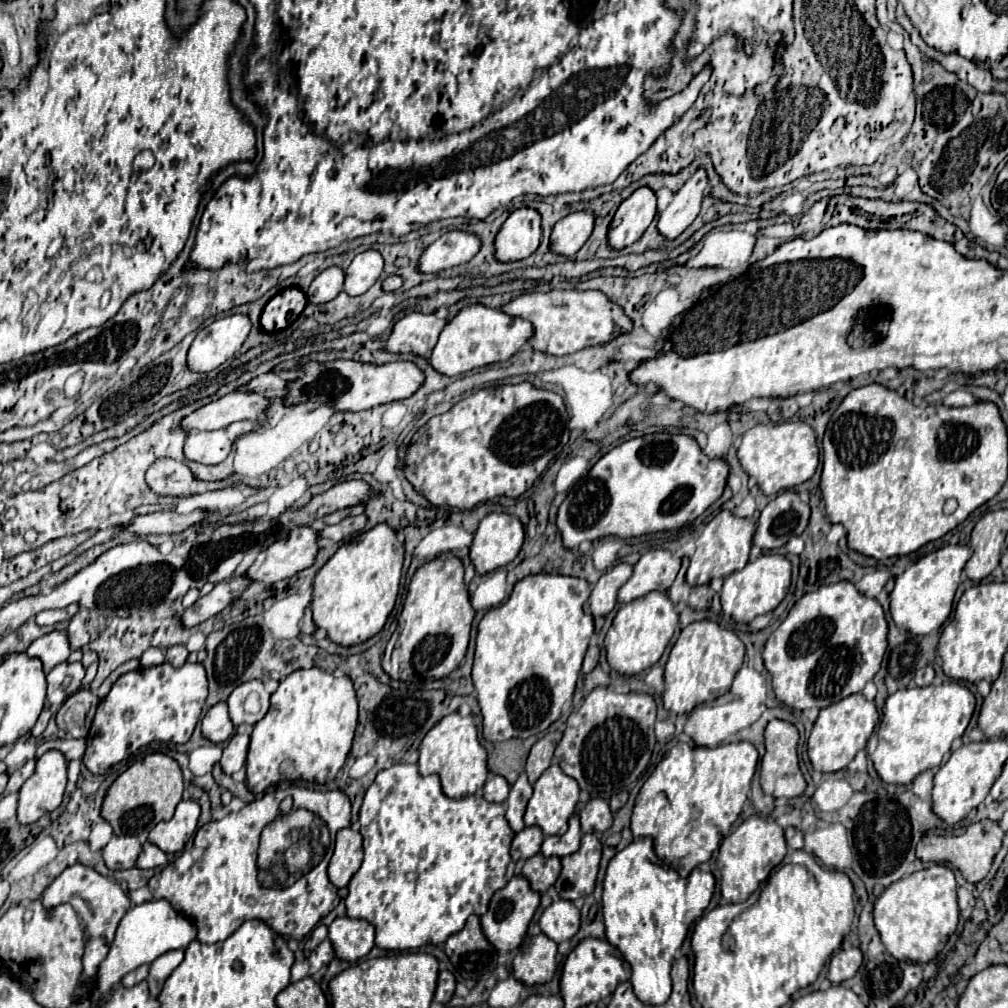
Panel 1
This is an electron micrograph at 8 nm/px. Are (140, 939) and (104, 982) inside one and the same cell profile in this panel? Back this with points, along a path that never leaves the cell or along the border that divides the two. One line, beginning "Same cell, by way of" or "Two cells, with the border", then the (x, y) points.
Same cell, by way of (133, 952)

